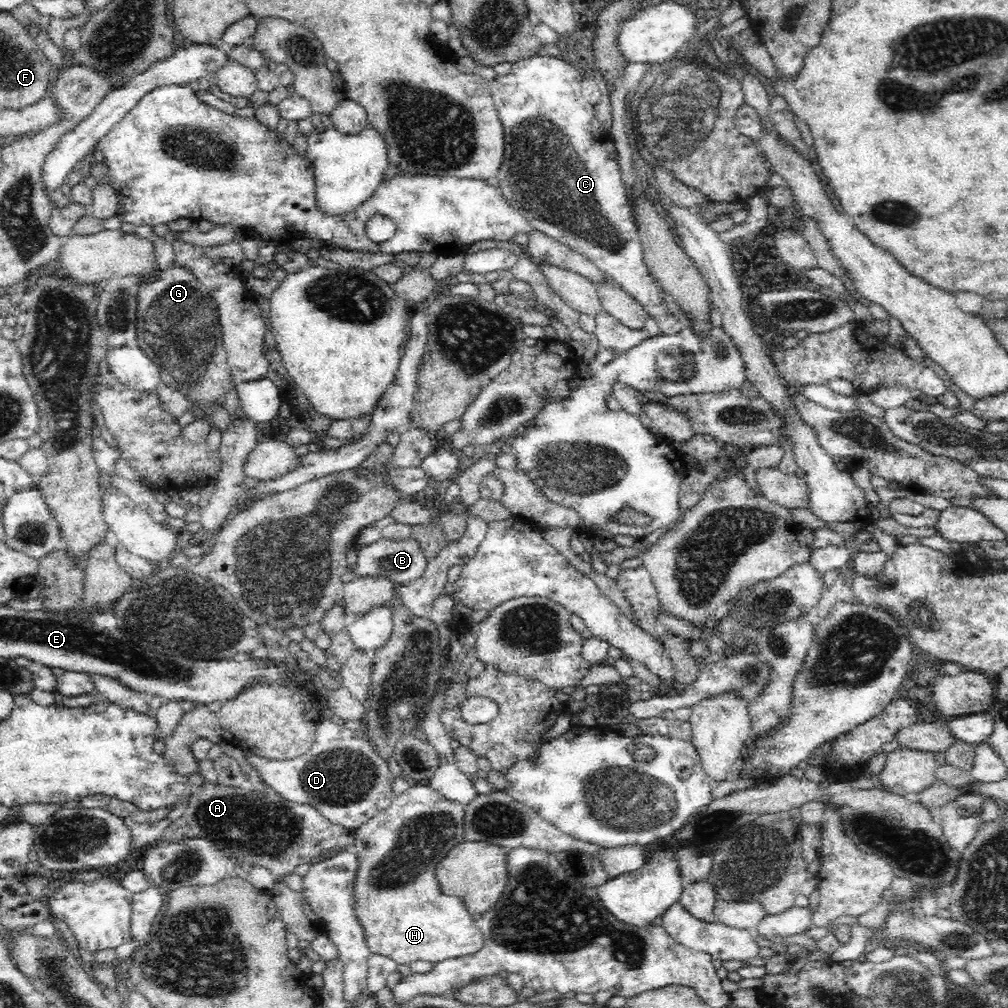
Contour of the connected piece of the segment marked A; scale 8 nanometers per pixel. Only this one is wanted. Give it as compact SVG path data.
M204 782L191 794L188 806L180 818L168 822L159 842L177 841L181 838L206 837L216 841L220 849L226 850L236 863L248 862L250 866L264 867L272 872L273 876L285 876L294 873L302 863L316 862L320 855L327 857L330 852L352 846L355 830L330 822L315 806L308 803L299 803L282 797L274 789L264 792L254 791L252 788L235 787L224 783Z

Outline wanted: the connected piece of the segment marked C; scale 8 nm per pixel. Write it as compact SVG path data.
M534 55L530 58L522 58L518 62L512 63L512 68L508 74L504 76L497 76L491 81L491 94L498 110L498 116L501 118L503 128L505 131L506 145L504 150L504 160L499 168L497 174L498 188L503 195L503 198L507 201L509 206L516 208L521 216L524 216L529 222L532 229L538 229L544 231L544 234L550 235L553 239L562 242L570 250L575 250L580 253L581 256L587 258L594 266L597 266L600 270L606 274L607 278L610 278L614 282L618 283L618 286L628 291L632 297L636 298L638 302L642 303L646 312L653 318L659 326L659 332L662 335L673 335L679 333L684 325L681 320L678 320L675 316L672 316L667 309L668 300L660 297L660 285L658 281L650 274L648 265L644 263L644 249L639 239L638 227L634 219L632 209L628 197L626 197L626 190L624 190L624 183L621 177L621 168L617 163L616 151L613 139L609 132L604 130L597 118L594 116L594 105L588 100L582 98L582 90L580 90L580 82L582 82L582 76L578 72L576 65L572 59L567 59L564 55L557 57L550 57L550 55Z

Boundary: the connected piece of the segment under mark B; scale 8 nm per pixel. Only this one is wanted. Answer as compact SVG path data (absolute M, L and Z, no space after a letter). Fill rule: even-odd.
M414 535L406 538L406 540L388 540L388 538L380 536L380 540L359 549L356 568L343 575L341 580L344 584L358 578L358 576L384 576L390 578L395 585L401 586L421 578L427 568L427 557Z

